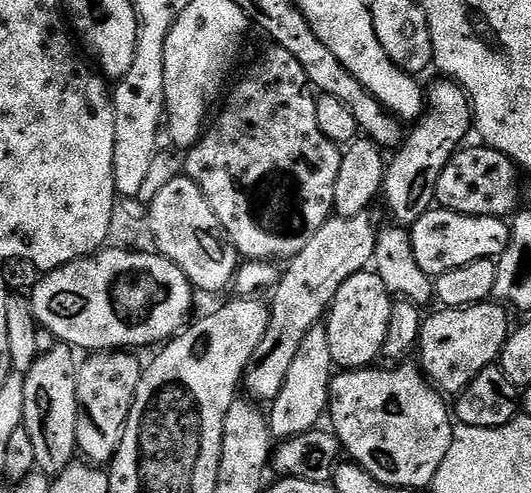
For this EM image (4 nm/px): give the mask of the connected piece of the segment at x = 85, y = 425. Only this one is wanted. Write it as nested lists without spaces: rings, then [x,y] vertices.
[[[115,349],[109,353],[94,353],[77,364],[76,401],[78,424],[76,425],[77,454],[95,468],[105,468],[120,449],[128,413],[134,404],[136,389],[142,380],[143,364],[138,364],[134,353]]]

